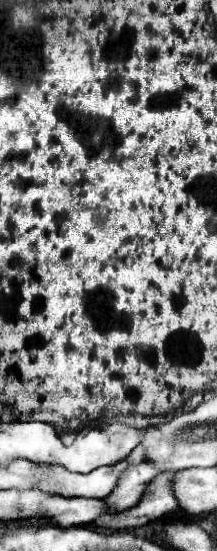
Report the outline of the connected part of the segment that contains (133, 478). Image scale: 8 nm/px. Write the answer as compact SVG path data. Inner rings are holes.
M149 463L129 465L125 471L121 471L119 481L109 497L103 497L105 507L109 511L125 511L141 499L141 493L151 483L151 479L157 475L157 471Z

